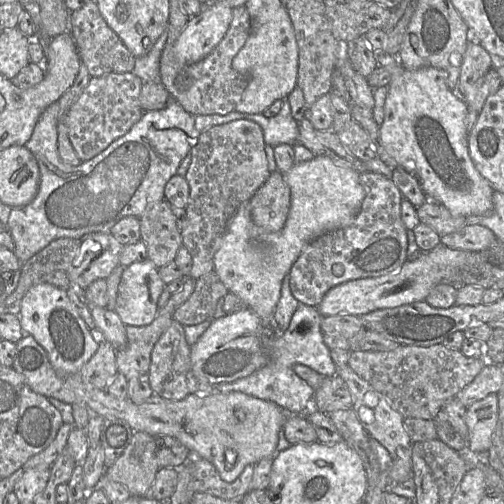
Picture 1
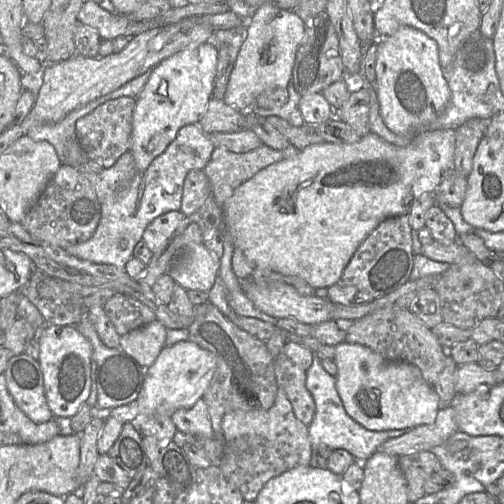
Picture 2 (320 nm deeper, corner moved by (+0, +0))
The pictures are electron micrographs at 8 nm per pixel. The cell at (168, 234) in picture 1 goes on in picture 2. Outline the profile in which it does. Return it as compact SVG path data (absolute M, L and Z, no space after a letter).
M181 210L170 211L156 217L146 227L142 238L153 254L163 249L185 217Z

